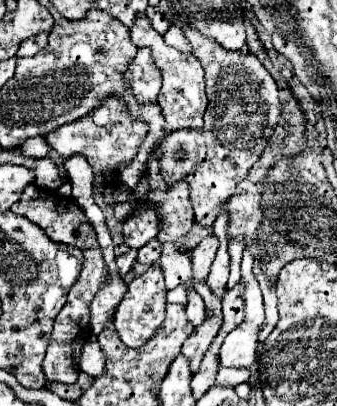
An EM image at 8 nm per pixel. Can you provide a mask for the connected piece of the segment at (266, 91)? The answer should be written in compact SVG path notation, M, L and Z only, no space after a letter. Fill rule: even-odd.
M181 26L181 30L193 46L191 54L205 70L209 106L205 112L205 126L199 130L175 130L163 140L159 174L165 184L171 186L181 180L187 182L191 188L195 222L201 226L213 226L221 206L235 194L237 184L249 174L251 166L261 158L269 144L273 128L281 120L281 102L275 80L247 48L225 52L221 44L195 32L195 28ZM231 118L239 118L239 136L235 136L235 128L229 124ZM213 132L219 132L219 136L213 136ZM177 148L185 150L185 160L175 160Z

